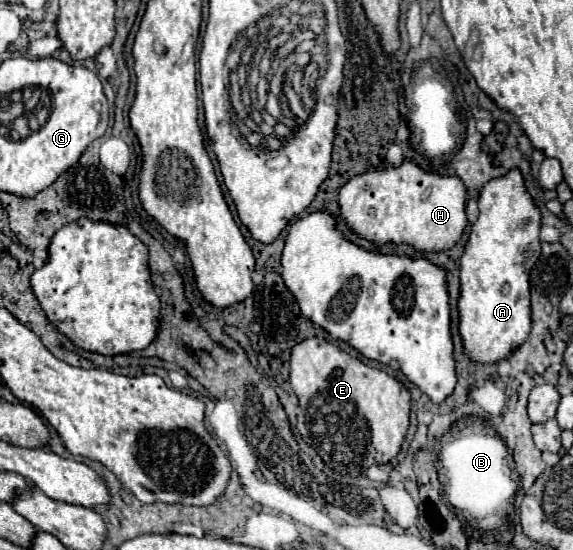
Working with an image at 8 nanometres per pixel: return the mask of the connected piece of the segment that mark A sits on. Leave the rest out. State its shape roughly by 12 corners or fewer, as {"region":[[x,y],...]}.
{"region":[[518,168],[490,180],[460,260],[476,362],[530,334],[524,248],[542,212]]}

